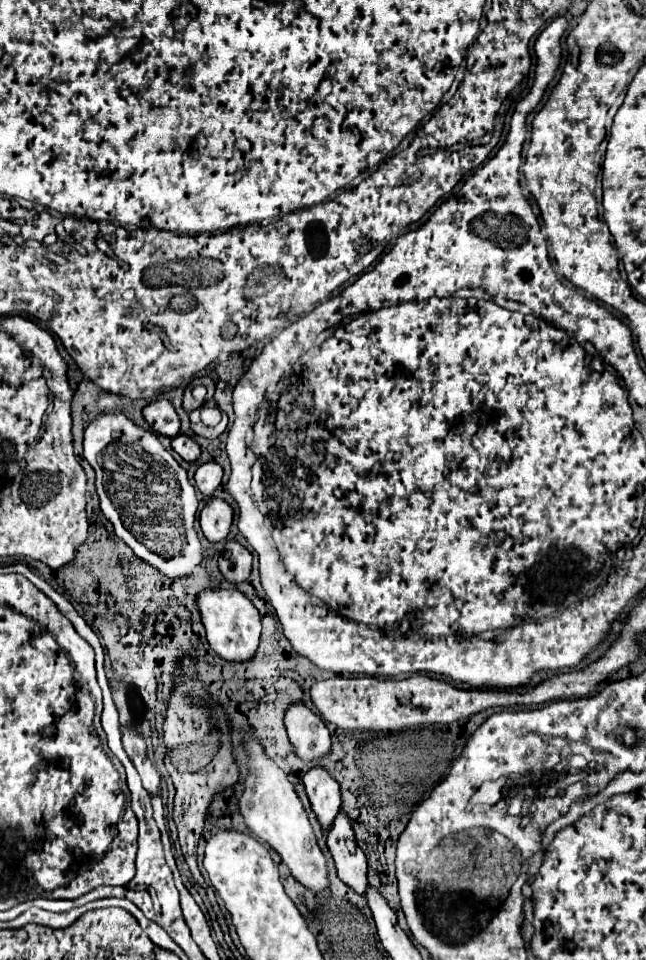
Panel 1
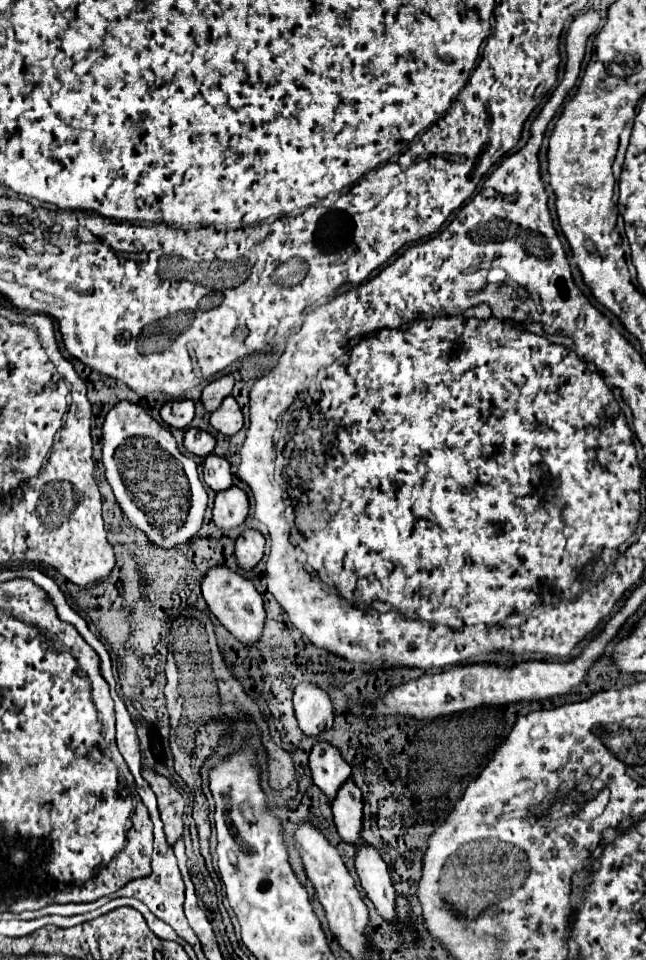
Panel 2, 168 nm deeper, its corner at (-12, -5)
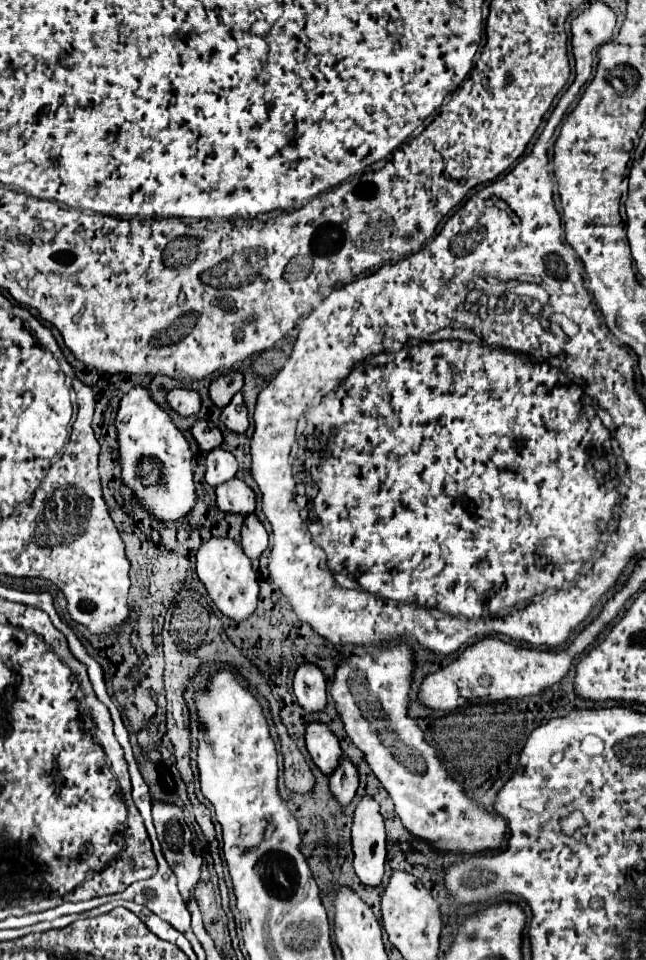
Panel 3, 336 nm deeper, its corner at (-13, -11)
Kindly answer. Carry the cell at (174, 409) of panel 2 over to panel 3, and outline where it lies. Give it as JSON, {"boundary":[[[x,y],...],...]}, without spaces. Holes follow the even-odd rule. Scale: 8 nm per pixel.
{"boundary":[[[174,388],[168,392],[168,404],[172,410],[176,410],[180,416],[192,416],[200,410],[200,394],[196,390],[186,390],[186,388]]]}

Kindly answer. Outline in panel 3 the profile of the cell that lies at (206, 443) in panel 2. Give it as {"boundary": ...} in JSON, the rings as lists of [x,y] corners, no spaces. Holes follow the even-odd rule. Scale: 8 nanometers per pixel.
{"boundary":[[[196,420],[192,426],[192,436],[204,452],[210,452],[222,444],[222,432],[212,420]]]}

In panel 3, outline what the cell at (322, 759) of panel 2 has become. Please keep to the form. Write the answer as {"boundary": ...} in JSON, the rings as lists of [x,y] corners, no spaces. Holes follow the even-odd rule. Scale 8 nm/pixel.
{"boundary":[[[308,722],[306,726],[306,748],[314,760],[314,764],[328,776],[334,772],[334,766],[338,764],[338,758],[342,756],[338,738],[332,734],[332,730],[322,722]]]}

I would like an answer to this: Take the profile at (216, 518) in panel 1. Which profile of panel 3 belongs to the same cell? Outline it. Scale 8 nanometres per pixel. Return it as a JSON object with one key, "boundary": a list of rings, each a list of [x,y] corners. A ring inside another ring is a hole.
{"boundary":[[[232,478],[216,488],[216,506],[222,512],[236,512],[246,516],[256,508],[256,494],[244,480]]]}

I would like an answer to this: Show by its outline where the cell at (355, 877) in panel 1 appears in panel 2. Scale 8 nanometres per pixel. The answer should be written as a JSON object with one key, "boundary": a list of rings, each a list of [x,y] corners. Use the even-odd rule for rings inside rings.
{"boundary":[[[353,780],[345,782],[345,788],[341,788],[331,808],[333,808],[337,832],[343,838],[343,842],[359,848],[361,830],[363,830],[363,798],[361,798],[361,790],[353,784]]]}

